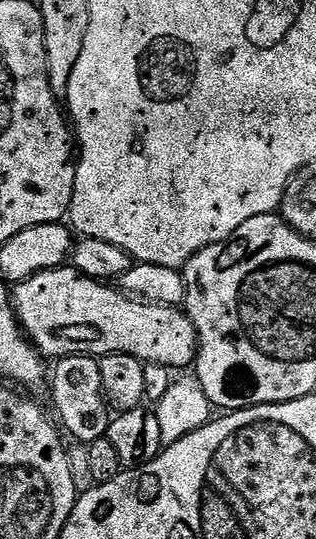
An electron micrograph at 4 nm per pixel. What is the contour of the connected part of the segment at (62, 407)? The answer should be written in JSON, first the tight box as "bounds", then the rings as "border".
{"bounds":[50,353,110,447],"border":[[[74,353],[71,357],[59,358],[55,365],[56,370],[53,373],[51,370],[50,373],[50,389],[52,385],[52,401],[56,404],[57,413],[55,416],[63,432],[69,438],[72,436],[76,440],[73,442],[84,447],[89,447],[96,440],[107,438],[110,410],[102,391],[102,371],[99,360],[85,357],[82,353]]]}

